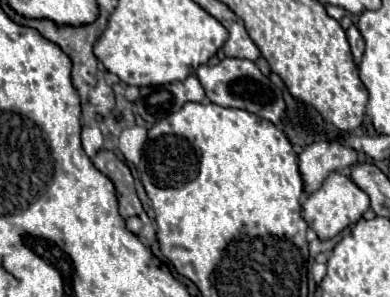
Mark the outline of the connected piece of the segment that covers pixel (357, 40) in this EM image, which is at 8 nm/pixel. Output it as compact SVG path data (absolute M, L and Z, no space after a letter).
M350 26L346 30L346 36L348 36L348 42L350 42L350 48L352 48L352 56L354 56L354 64L358 66L362 62L362 54L364 54L364 38L362 34L358 32L356 26Z

